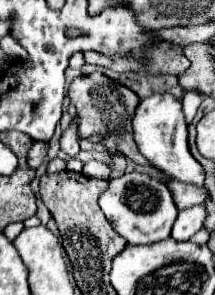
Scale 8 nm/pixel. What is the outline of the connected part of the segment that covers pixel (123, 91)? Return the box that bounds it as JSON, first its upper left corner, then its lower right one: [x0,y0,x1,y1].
[68,72,148,166]

